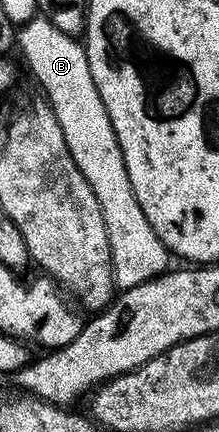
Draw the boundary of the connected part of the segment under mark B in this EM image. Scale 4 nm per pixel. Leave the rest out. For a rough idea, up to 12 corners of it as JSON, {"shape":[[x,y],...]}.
{"shape":[[52,21],[17,28],[104,217],[114,286],[172,259],[148,225],[85,46]]}

